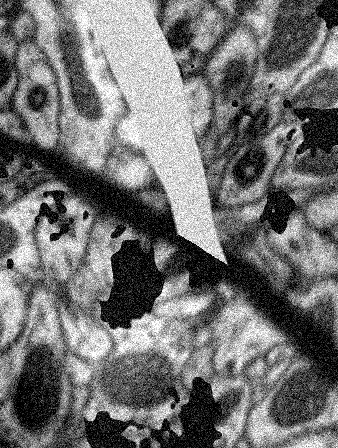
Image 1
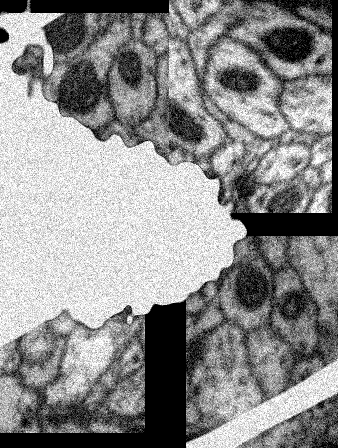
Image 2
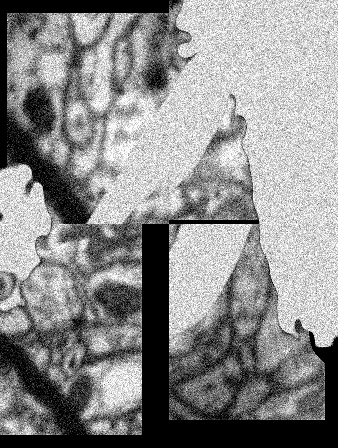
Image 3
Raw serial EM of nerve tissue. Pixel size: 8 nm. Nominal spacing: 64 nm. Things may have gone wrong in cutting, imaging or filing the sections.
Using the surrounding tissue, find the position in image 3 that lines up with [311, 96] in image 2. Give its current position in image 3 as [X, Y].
[43, 289]

